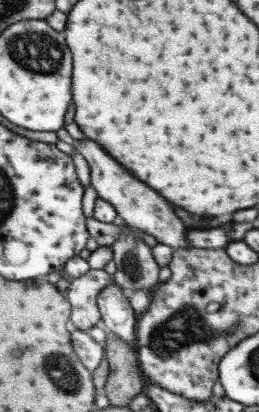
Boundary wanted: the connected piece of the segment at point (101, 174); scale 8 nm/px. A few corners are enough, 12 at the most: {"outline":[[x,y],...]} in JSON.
{"outline":[[74,141],[98,197],[160,244],[186,249],[168,201],[96,141]]}

